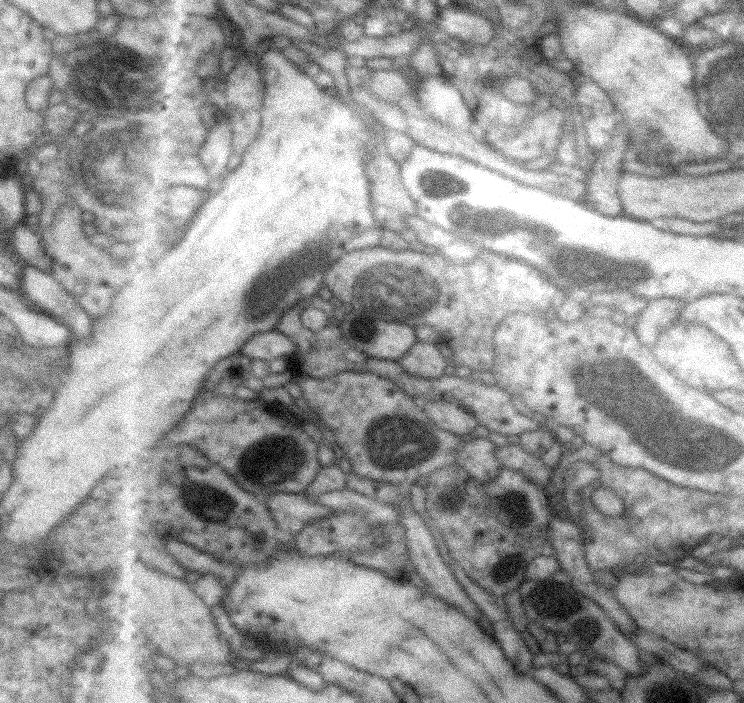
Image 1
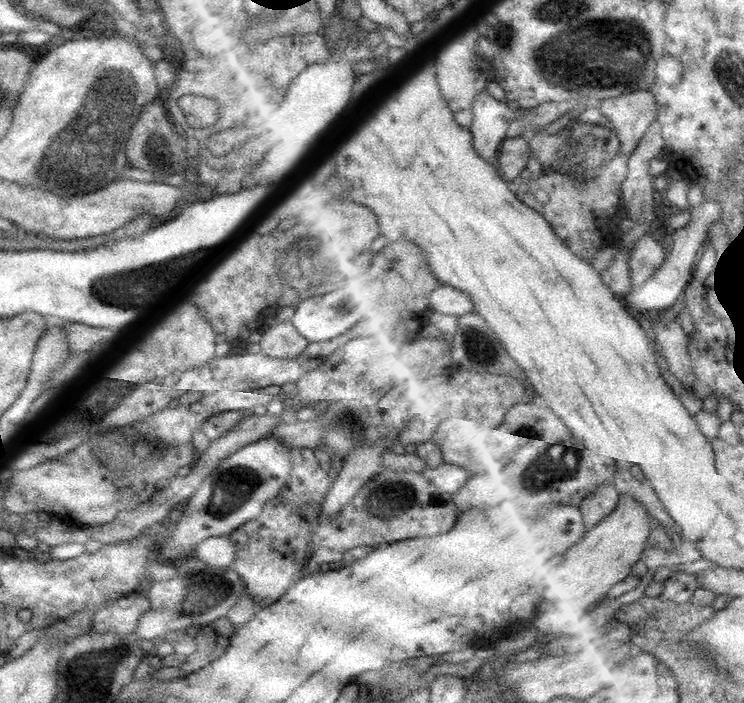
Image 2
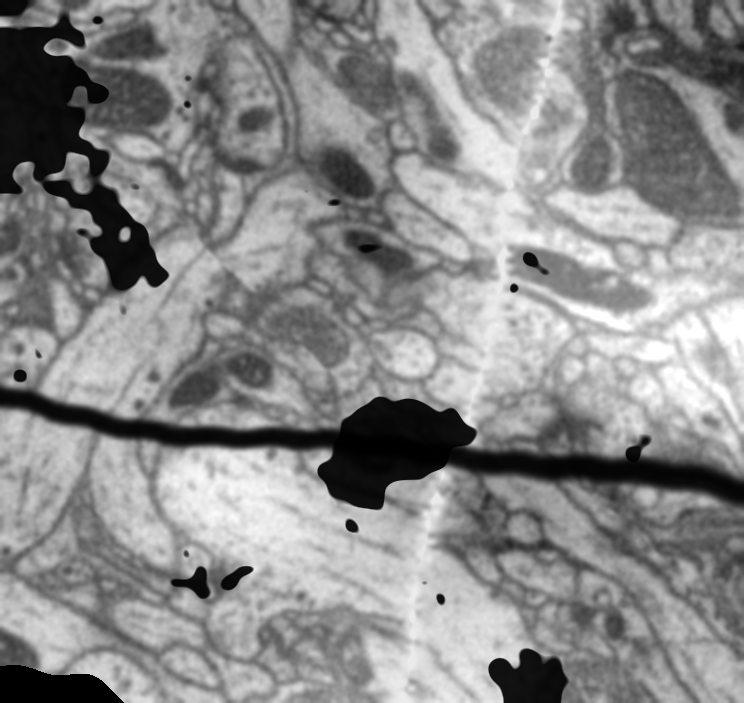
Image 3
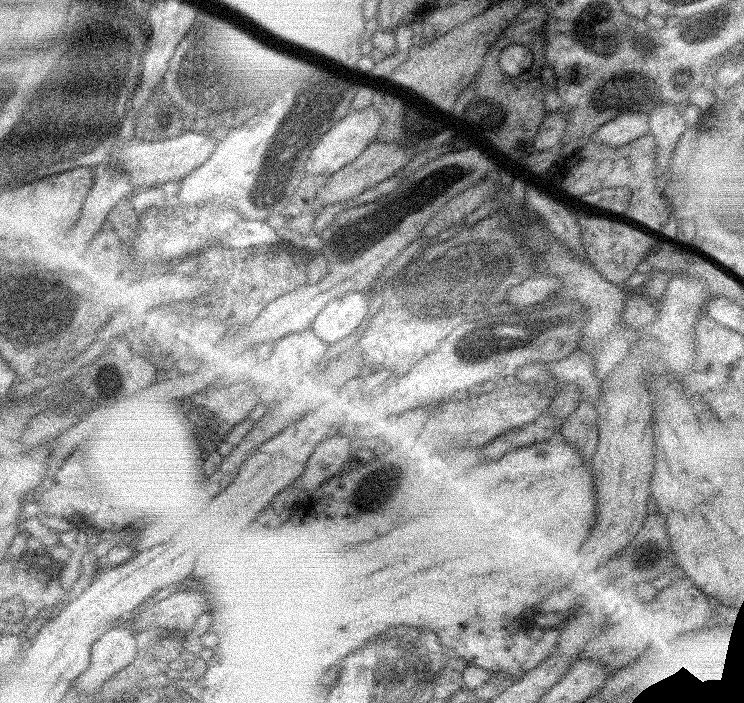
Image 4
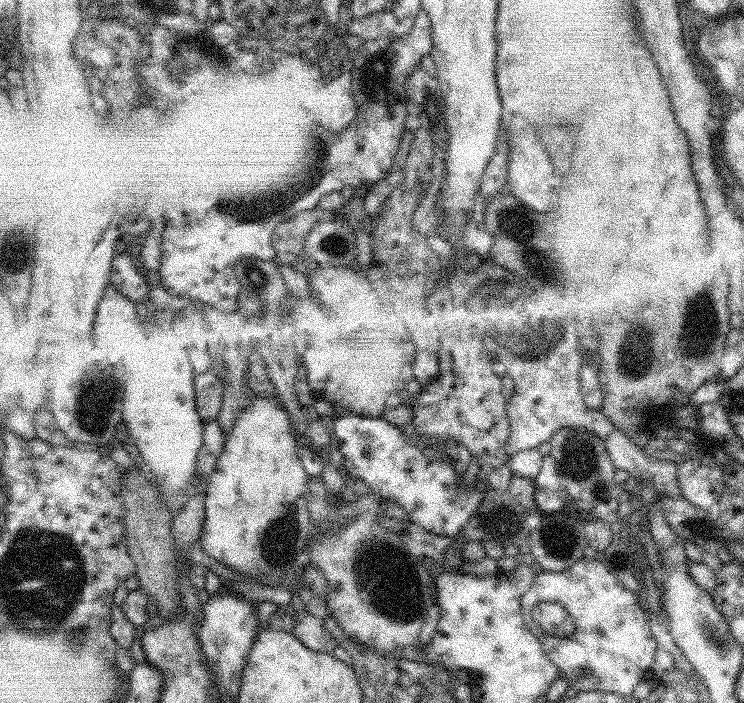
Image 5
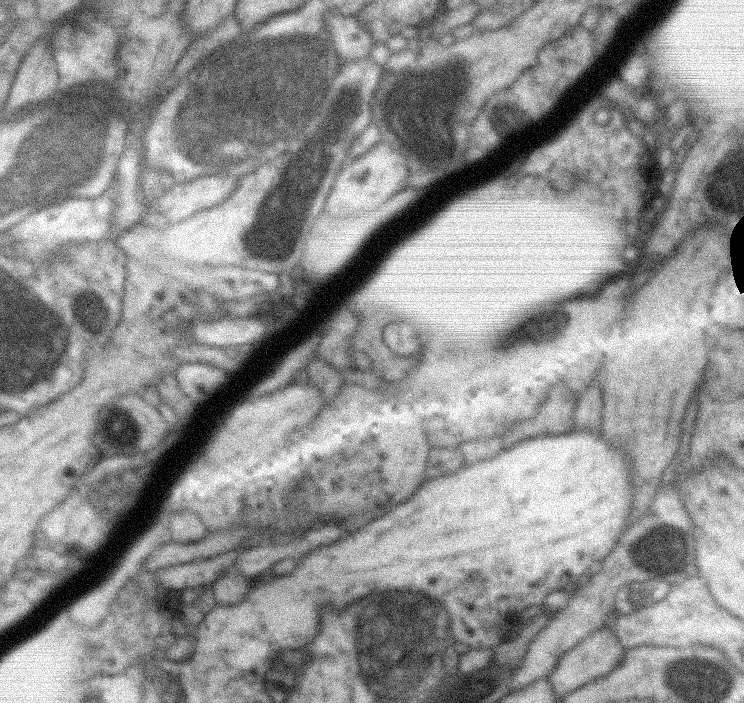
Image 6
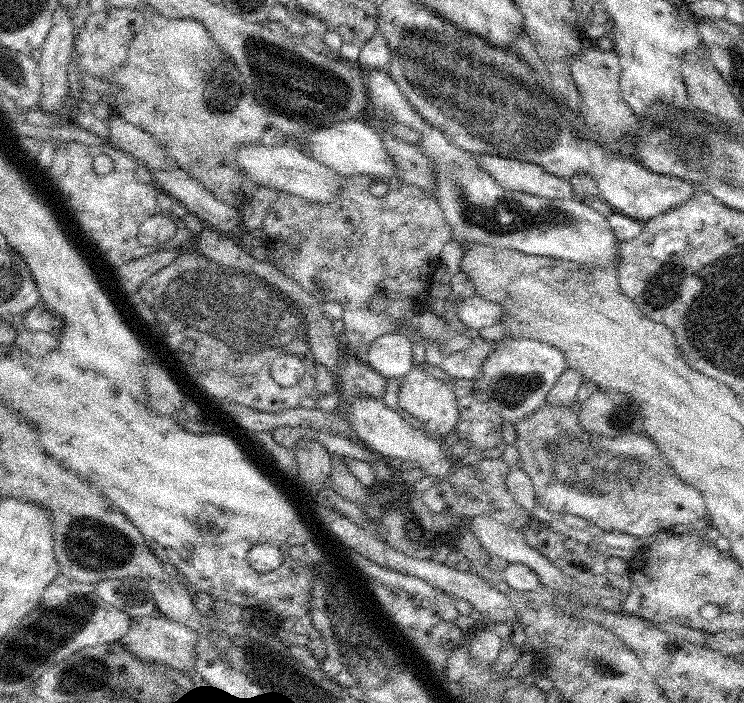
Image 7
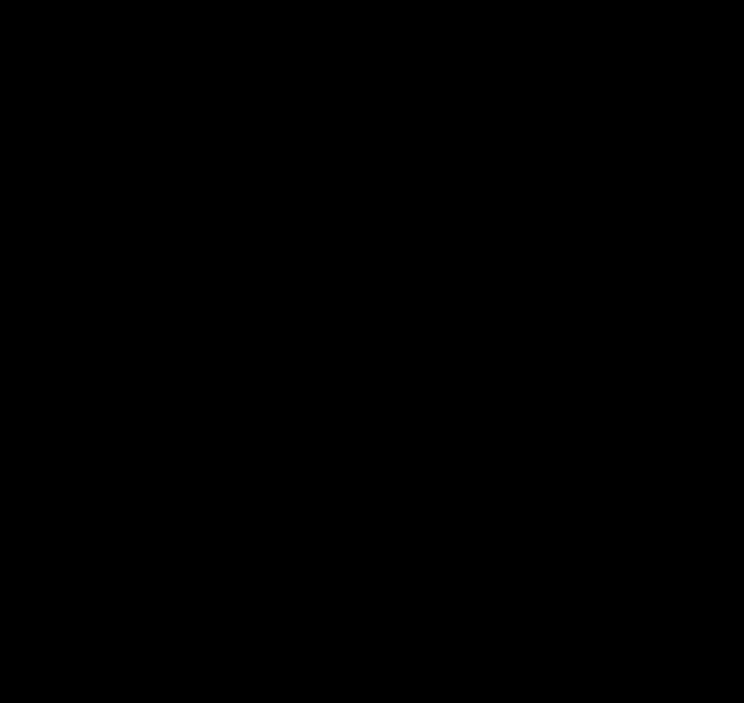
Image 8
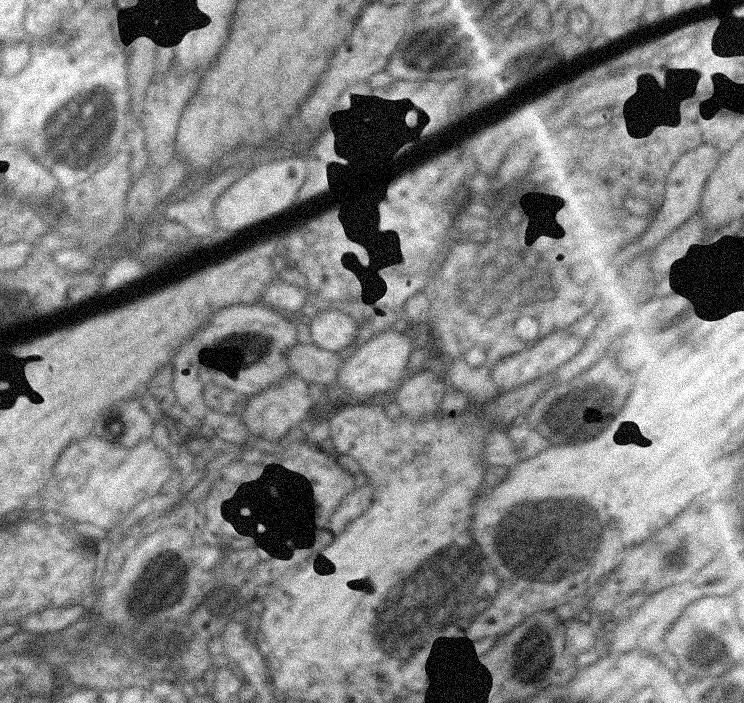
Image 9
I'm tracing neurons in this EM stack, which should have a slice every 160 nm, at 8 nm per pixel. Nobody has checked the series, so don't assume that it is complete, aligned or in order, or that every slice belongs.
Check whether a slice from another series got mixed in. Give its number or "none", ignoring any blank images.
5

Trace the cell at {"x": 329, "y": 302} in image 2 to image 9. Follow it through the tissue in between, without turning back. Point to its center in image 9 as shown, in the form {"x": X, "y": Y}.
{"x": 333, "y": 330}

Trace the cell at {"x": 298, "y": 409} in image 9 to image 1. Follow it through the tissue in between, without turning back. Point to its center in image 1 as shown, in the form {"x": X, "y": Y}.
{"x": 423, "y": 360}

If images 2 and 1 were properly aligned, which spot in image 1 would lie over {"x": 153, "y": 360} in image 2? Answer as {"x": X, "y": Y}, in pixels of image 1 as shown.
{"x": 552, "y": 393}

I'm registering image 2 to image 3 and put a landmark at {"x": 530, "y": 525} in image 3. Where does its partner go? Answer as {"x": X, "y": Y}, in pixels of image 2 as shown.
{"x": 213, "y": 553}

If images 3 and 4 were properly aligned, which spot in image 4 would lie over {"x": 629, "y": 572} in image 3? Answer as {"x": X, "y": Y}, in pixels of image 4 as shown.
{"x": 111, "y": 601}

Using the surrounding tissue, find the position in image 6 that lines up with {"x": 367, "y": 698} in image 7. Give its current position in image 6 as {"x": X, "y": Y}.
{"x": 401, "y": 701}

